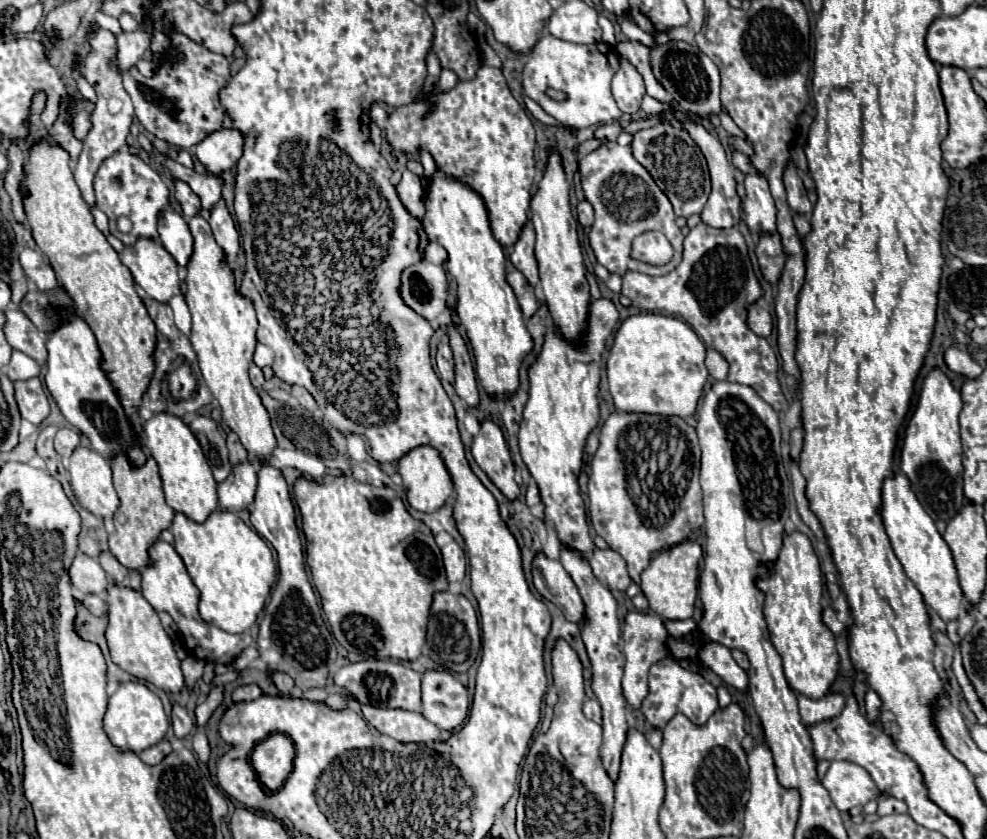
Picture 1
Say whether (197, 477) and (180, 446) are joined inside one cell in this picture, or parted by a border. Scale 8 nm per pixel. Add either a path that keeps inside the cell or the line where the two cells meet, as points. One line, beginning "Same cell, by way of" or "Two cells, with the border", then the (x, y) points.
Same cell, by way of (183, 457)

